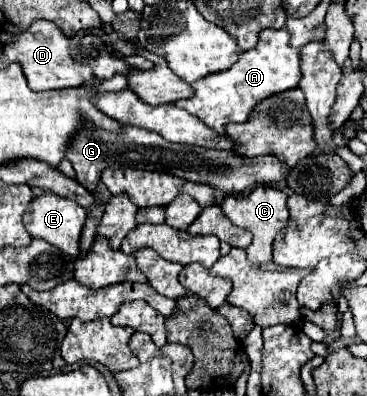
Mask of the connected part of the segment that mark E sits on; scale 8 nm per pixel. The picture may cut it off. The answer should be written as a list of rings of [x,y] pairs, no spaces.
[[[49,192],[35,196],[23,214],[23,224],[25,224],[25,230],[33,238],[47,240],[49,244],[53,244],[61,252],[69,254],[71,258],[79,256],[79,236],[81,236],[81,228],[85,224],[85,208],[77,206],[75,202],[65,200],[57,194],[49,194]]]

